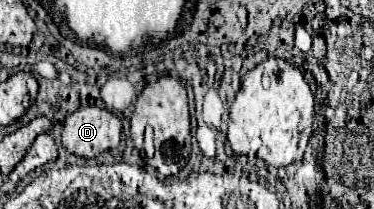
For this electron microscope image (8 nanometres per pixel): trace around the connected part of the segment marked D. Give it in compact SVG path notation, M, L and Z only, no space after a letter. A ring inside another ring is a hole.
M79 108L65 118L61 142L79 158L95 158L101 152L119 146L121 120L105 108Z

